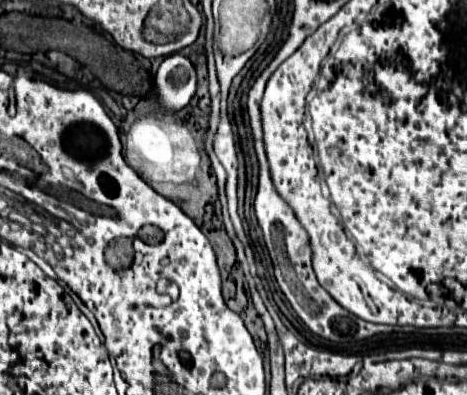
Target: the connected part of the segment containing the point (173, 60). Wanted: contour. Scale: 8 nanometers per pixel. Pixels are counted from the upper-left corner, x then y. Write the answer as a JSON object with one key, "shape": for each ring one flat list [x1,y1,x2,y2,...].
{"shape":[[170,54,156,74,156,96,170,110,184,108,196,94,196,68,184,54]]}

